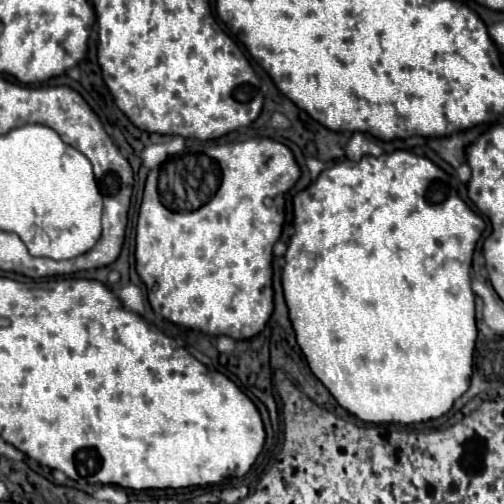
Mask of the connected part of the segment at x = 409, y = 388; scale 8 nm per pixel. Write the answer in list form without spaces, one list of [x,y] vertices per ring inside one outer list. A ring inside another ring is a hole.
[[[397,150],[393,154],[383,154],[379,158],[375,156],[363,156],[361,160],[339,160],[335,162],[333,166],[325,168],[319,178],[307,186],[305,190],[297,192],[295,198],[293,198],[293,228],[295,228],[295,234],[291,236],[289,240],[289,246],[287,246],[287,252],[285,252],[285,266],[283,266],[283,272],[281,272],[281,284],[283,284],[283,294],[285,294],[285,302],[287,302],[287,308],[289,308],[289,320],[291,320],[291,326],[295,330],[295,336],[297,336],[297,344],[301,348],[301,352],[305,354],[307,358],[307,364],[311,368],[311,372],[321,380],[321,384],[333,394],[333,398],[339,402],[339,406],[343,406],[345,410],[349,410],[351,414],[355,414],[359,420],[363,422],[369,422],[369,424],[383,424],[383,422],[397,422],[397,424],[417,424],[417,422],[427,422],[427,420],[433,420],[433,418],[439,418],[443,416],[445,412],[451,410],[453,402],[467,392],[469,388],[469,378],[471,378],[471,372],[473,372],[473,350],[475,350],[475,338],[477,338],[477,328],[475,328],[475,294],[471,290],[471,278],[469,278],[469,270],[471,270],[471,258],[473,258],[473,248],[485,228],[485,222],[479,214],[475,214],[459,196],[457,192],[453,190],[453,186],[449,184],[449,176],[439,168],[435,166],[429,158],[423,158],[423,156],[417,156],[413,152],[407,152],[407,150]]]

